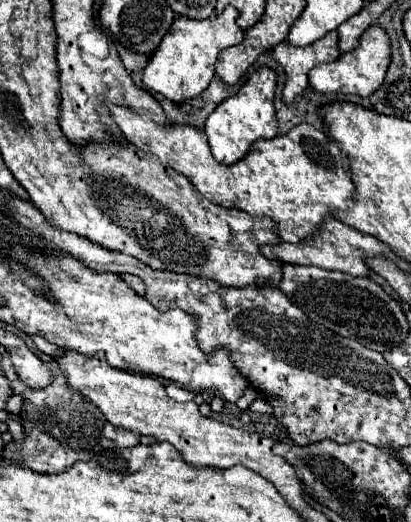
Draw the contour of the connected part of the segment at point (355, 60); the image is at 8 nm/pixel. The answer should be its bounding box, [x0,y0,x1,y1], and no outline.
[309,23,391,97]

